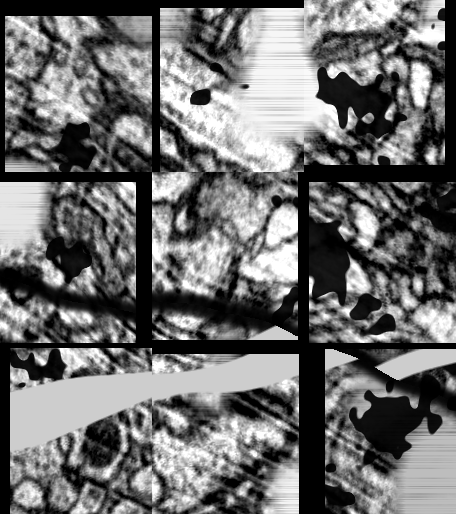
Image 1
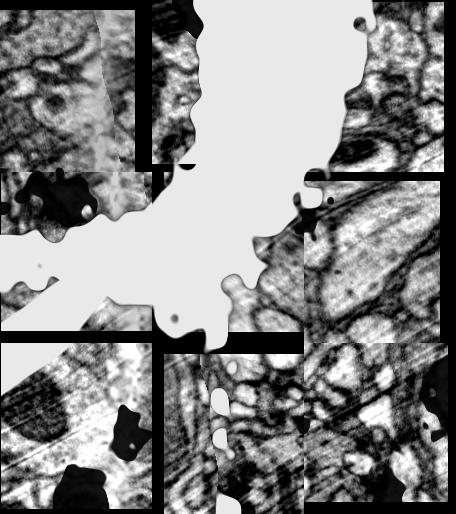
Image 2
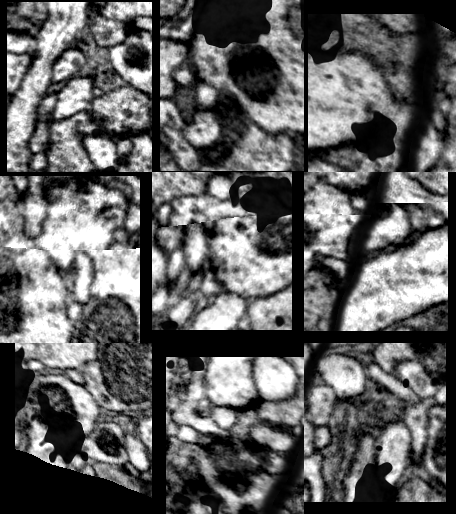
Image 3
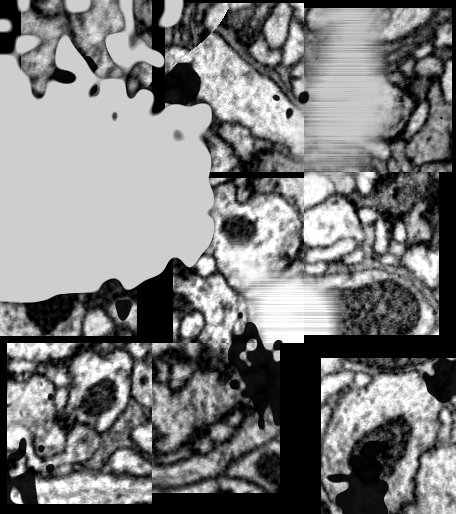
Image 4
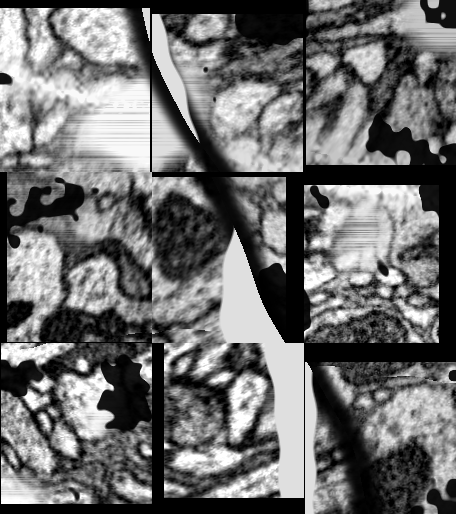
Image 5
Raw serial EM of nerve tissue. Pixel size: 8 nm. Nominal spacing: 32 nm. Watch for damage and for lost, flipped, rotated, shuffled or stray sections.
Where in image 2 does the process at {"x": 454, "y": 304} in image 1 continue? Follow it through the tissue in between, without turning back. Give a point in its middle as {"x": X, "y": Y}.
{"x": 196, "y": 492}

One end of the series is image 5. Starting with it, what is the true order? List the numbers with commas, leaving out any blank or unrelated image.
5, 2, 3, 4, 1

